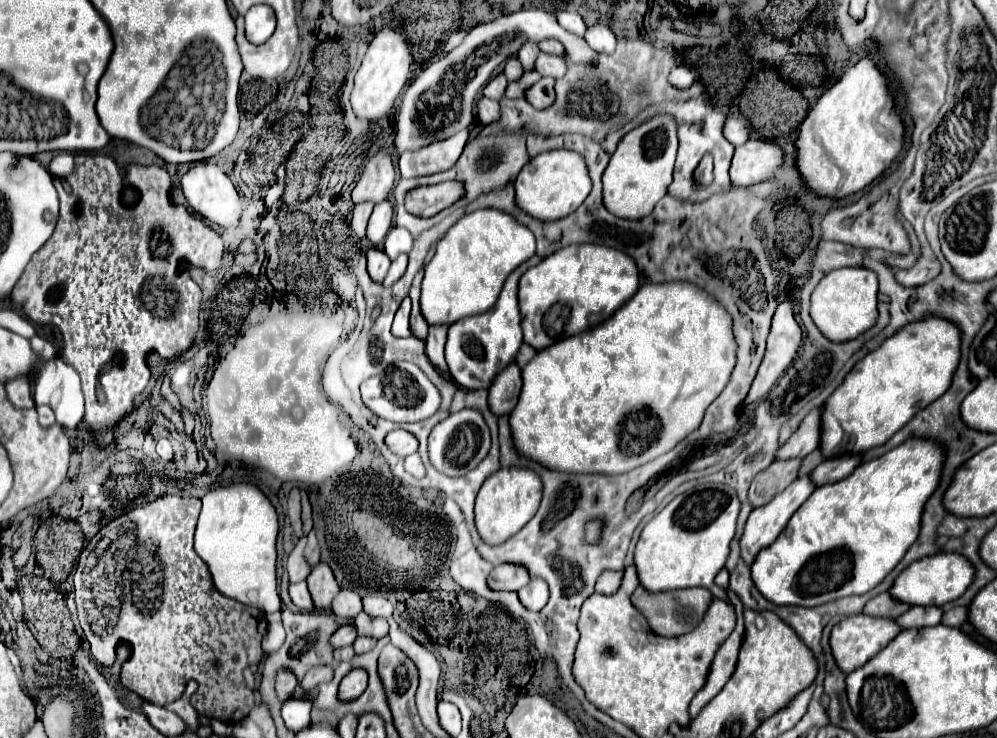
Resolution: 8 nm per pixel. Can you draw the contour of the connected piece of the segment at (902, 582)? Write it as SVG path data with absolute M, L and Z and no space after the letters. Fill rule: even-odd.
M937 552L933 556L915 560L911 566L907 566L895 580L891 594L909 604L945 606L957 600L971 586L973 578L975 578L975 568L971 566L971 562L967 562L967 558L963 558L957 552Z

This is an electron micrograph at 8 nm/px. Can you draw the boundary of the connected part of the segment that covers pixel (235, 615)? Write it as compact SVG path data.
M161 496L141 508L131 510L135 542L139 550L143 550L141 576L133 578L133 596L135 602L127 602L123 598L123 614L121 614L121 642L127 642L131 648L131 656L121 666L121 684L139 694L143 700L167 706L181 698L189 680L197 680L199 688L191 696L191 706L207 718L219 718L223 722L243 720L253 706L253 692L245 686L243 670L259 664L263 658L259 634L259 650L257 650L257 630L263 620L263 612L245 606L237 600L223 596L215 590L213 578L207 570L207 564L193 550L193 532L197 524L197 516L201 510L199 498L181 498L181 496Z

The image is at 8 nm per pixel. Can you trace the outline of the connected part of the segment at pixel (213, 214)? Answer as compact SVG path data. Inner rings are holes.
M199 162L187 174L183 174L181 188L183 188L183 196L185 196L187 204L195 212L199 212L203 218L207 218L209 222L215 222L221 228L239 226L239 220L243 214L243 202L235 190L233 182L227 178L227 174L219 166L209 164L209 162Z

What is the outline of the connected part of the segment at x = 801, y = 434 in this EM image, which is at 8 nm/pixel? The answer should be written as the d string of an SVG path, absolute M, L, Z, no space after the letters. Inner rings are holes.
M823 406L813 408L797 428L797 432L779 448L777 460L785 458L805 458L813 450L819 448L819 436L821 436L821 414Z

